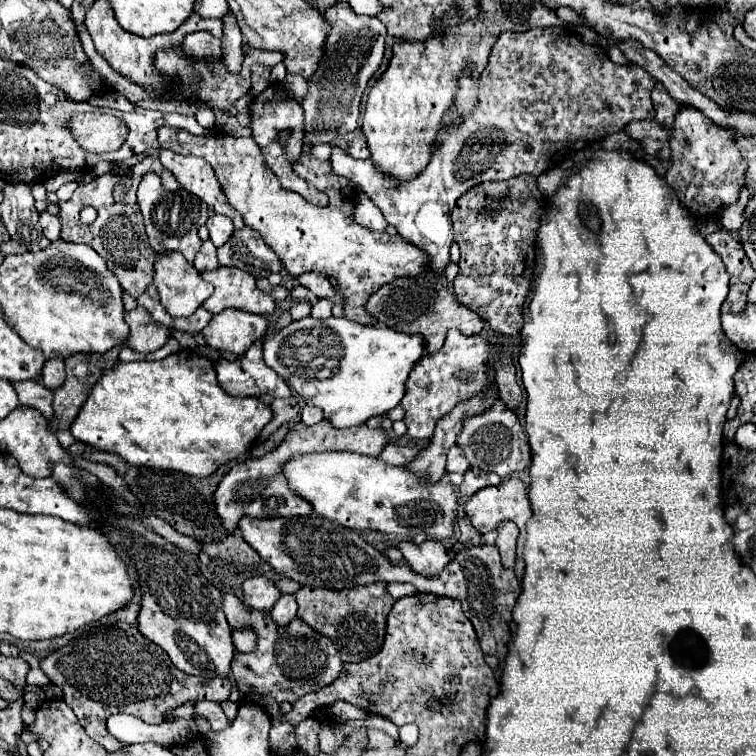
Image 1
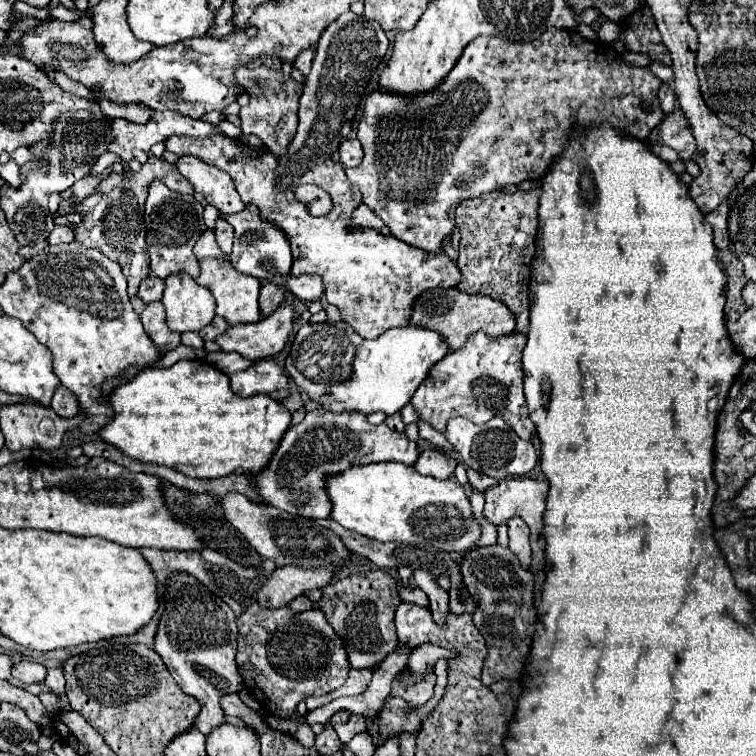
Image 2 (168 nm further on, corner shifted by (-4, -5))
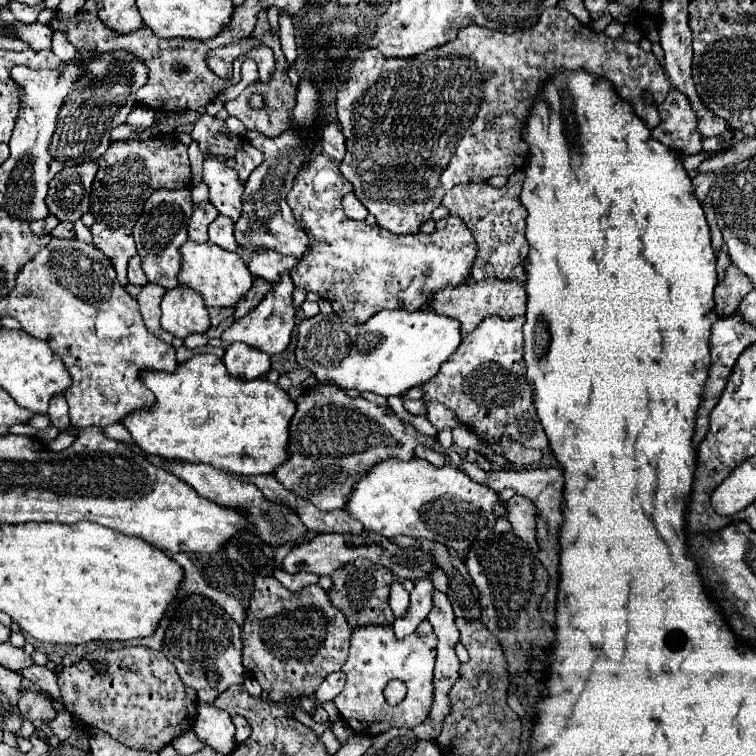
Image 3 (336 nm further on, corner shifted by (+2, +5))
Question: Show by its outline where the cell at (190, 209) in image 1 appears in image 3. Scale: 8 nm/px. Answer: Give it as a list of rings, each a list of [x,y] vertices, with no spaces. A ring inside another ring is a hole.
[[[157,190],[145,202],[145,210],[137,224],[133,226],[133,236],[137,242],[137,254],[141,256],[143,272],[151,284],[159,284],[163,288],[177,286],[179,272],[179,248],[187,240],[187,226],[191,216],[191,192],[185,190]]]

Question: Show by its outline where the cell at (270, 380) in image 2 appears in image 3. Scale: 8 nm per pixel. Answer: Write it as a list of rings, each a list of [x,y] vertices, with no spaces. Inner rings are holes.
[[[229,344],[223,356],[223,362],[231,376],[245,376],[247,380],[255,380],[265,376],[271,370],[271,360],[265,352],[249,348],[245,344]]]

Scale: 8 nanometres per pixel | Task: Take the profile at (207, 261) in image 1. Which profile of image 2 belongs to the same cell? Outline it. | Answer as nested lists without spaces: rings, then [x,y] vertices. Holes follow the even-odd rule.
[[[205,230],[205,234],[201,234],[201,238],[199,238],[199,242],[195,244],[193,252],[195,252],[195,256],[197,256],[199,260],[203,260],[203,258],[219,258],[219,256],[223,256],[223,252],[219,250],[219,244],[215,242],[213,230]]]

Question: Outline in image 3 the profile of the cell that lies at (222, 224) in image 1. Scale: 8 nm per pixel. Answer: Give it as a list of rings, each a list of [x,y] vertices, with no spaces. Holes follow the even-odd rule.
[[[217,216],[211,224],[209,224],[209,240],[225,250],[231,250],[231,252],[237,252],[239,250],[239,244],[233,236],[233,220],[225,218],[225,216]]]

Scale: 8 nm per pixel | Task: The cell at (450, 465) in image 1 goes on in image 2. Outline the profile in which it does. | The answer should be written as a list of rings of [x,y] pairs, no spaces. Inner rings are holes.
[[[427,448],[419,454],[417,462],[413,464],[413,468],[423,474],[423,476],[431,476],[437,480],[445,480],[445,478],[453,478],[455,476],[455,468],[457,468],[457,460],[451,458],[449,454],[445,454],[443,450],[435,450],[435,448]]]

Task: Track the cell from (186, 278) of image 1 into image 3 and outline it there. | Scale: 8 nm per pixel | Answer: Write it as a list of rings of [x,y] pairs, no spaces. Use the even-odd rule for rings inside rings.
[[[177,286],[173,290],[167,290],[165,300],[161,302],[161,310],[163,330],[175,338],[205,334],[211,328],[205,302],[201,302],[201,296],[197,296],[197,292],[189,292],[189,288]]]

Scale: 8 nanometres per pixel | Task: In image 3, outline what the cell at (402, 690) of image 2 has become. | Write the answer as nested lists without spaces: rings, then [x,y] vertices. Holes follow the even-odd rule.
[[[365,626],[353,628],[349,658],[341,672],[347,682],[343,692],[333,700],[341,718],[349,724],[355,734],[377,736],[391,728],[415,728],[425,722],[433,706],[433,666],[435,666],[435,646],[437,636],[409,634],[397,638],[391,626]],[[389,680],[403,680],[407,684],[407,696],[401,704],[389,706],[383,698],[383,688]]]

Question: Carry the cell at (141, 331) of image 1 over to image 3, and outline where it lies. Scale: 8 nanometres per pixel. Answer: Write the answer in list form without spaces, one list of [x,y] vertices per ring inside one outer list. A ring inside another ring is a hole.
[[[145,284],[143,290],[141,290],[141,294],[137,296],[137,302],[139,302],[139,310],[141,310],[141,314],[143,314],[143,322],[145,322],[145,326],[149,328],[149,332],[151,332],[153,336],[161,338],[163,342],[169,342],[169,344],[171,344],[171,342],[173,342],[173,336],[169,336],[169,334],[161,328],[161,324],[159,324],[159,318],[161,318],[161,308],[159,308],[159,304],[161,304],[161,298],[163,298],[165,292],[167,292],[167,290],[161,288],[161,286]]]

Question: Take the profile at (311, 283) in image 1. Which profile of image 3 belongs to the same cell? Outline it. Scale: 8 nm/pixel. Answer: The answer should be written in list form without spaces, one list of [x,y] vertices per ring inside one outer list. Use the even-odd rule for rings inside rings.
[[[257,250],[251,254],[247,268],[251,276],[277,284],[281,280],[281,272],[291,272],[297,262],[299,260],[295,260],[293,256],[283,256],[275,250]]]

